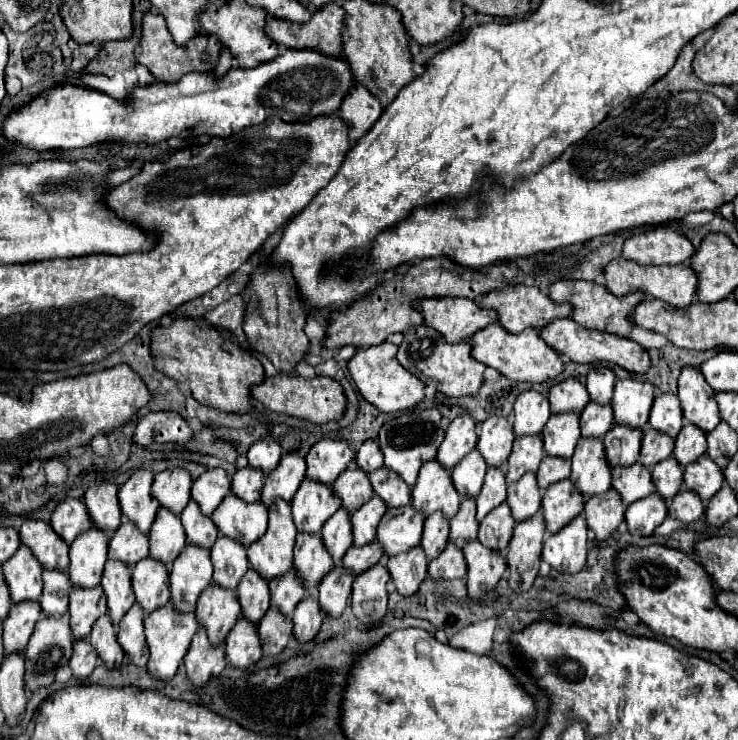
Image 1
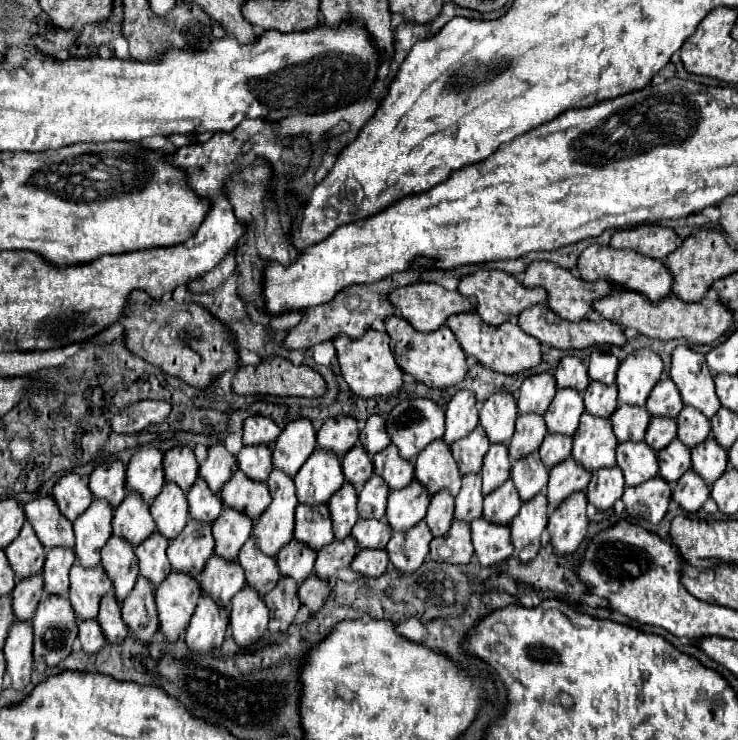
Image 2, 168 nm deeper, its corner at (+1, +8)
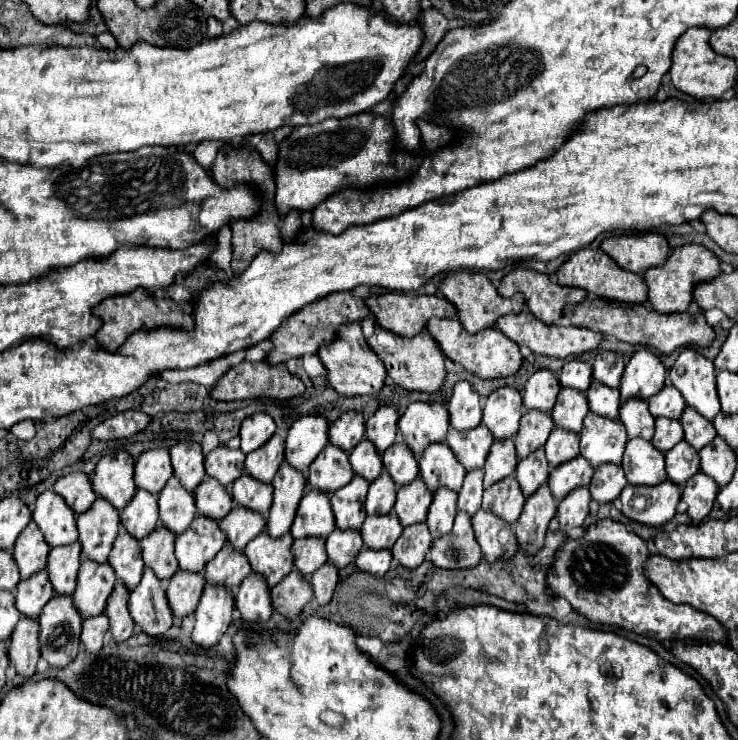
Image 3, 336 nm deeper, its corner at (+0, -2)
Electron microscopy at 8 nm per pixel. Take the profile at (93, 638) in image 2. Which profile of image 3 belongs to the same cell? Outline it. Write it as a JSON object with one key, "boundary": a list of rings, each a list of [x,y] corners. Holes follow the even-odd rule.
{"boundary":[[[105,614],[83,620],[83,634],[81,634],[83,648],[87,652],[101,652],[107,630],[109,630],[109,620]]]}

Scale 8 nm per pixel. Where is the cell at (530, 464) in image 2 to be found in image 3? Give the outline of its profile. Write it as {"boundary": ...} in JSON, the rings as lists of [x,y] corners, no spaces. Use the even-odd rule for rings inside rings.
{"boundary":[[[539,448],[537,452],[533,452],[527,458],[519,460],[517,470],[515,470],[515,478],[517,478],[525,498],[531,496],[533,492],[537,492],[537,488],[547,482],[547,478],[549,478],[549,464],[545,460],[543,448]]]}

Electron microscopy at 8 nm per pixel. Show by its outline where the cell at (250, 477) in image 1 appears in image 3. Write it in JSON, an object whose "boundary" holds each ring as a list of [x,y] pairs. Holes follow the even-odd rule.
{"boundary":[[[275,434],[267,444],[247,454],[247,460],[245,460],[247,474],[265,484],[273,482],[273,476],[283,464],[283,450],[285,450],[285,442]]]}

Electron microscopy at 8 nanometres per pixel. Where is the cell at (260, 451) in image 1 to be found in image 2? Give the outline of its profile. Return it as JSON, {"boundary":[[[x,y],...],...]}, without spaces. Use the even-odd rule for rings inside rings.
{"boundary":[[[250,416],[244,420],[244,444],[272,444],[280,434],[274,420],[266,416]]]}

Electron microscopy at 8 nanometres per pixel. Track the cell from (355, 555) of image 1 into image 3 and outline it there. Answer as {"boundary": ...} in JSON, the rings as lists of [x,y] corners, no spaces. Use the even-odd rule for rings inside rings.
{"boundary":[[[395,514],[369,516],[361,528],[365,548],[371,550],[389,550],[395,544],[395,540],[401,536],[401,532],[403,528]]]}

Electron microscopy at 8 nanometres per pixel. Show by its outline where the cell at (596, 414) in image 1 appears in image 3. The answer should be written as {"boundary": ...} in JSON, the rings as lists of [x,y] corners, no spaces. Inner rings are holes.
{"boundary":[[[593,380],[589,390],[587,390],[587,400],[589,400],[589,410],[593,414],[605,416],[605,418],[611,418],[611,420],[619,416],[621,400],[619,400],[617,388],[609,388],[609,386]]]}

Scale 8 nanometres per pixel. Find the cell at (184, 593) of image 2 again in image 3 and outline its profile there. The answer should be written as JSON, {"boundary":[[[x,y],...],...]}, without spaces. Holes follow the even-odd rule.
{"boundary":[[[179,570],[167,584],[167,600],[169,608],[173,612],[173,618],[181,622],[187,618],[191,612],[195,612],[199,598],[205,588],[205,578],[203,574],[193,574]]]}

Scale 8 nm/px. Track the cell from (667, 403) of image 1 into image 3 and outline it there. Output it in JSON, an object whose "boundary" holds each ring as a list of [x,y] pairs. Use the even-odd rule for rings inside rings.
{"boundary":[[[671,384],[663,386],[663,390],[659,394],[649,398],[649,412],[655,418],[665,416],[665,418],[679,420],[683,410],[685,410],[685,400],[683,400],[681,392],[675,386],[671,386]]]}

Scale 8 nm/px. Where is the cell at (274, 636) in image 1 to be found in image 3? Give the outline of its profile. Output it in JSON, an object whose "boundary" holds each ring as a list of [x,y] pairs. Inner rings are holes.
{"boundary":[[[295,570],[289,576],[285,576],[277,586],[271,588],[271,602],[275,610],[287,620],[297,620],[305,604],[311,602],[311,598],[313,590],[309,586],[309,580]]]}

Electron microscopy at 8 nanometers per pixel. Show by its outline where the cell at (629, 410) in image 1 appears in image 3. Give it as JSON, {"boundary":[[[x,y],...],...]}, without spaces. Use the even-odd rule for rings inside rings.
{"boundary":[[[637,350],[629,364],[625,366],[625,372],[621,376],[621,400],[631,398],[643,398],[649,400],[653,394],[657,394],[663,388],[665,380],[665,366],[663,362],[651,352],[651,350]]]}

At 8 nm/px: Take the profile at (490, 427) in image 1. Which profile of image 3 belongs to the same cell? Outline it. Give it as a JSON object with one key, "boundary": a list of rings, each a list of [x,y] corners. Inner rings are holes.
{"boundary":[[[515,388],[495,390],[483,408],[483,424],[491,430],[495,440],[507,440],[517,434],[519,418],[523,414],[523,400]]]}

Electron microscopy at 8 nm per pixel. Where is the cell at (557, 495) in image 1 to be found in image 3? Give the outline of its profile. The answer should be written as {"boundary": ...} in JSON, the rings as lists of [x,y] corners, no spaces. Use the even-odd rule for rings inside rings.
{"boundary":[[[577,456],[573,460],[561,464],[559,468],[555,468],[551,472],[547,484],[549,484],[555,500],[561,502],[575,488],[589,486],[591,478],[593,478],[593,466],[583,456]]]}

